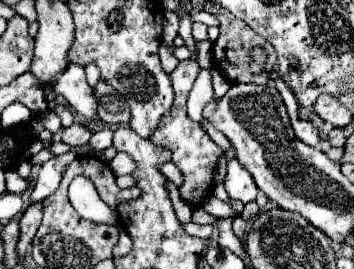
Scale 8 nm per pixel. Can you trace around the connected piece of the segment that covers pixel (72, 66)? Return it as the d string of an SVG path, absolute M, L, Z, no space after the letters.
M69 62L65 72L57 78L57 84L53 88L57 94L61 94L73 112L83 116L85 120L95 118L95 96L91 86L85 78L85 68L81 64Z

